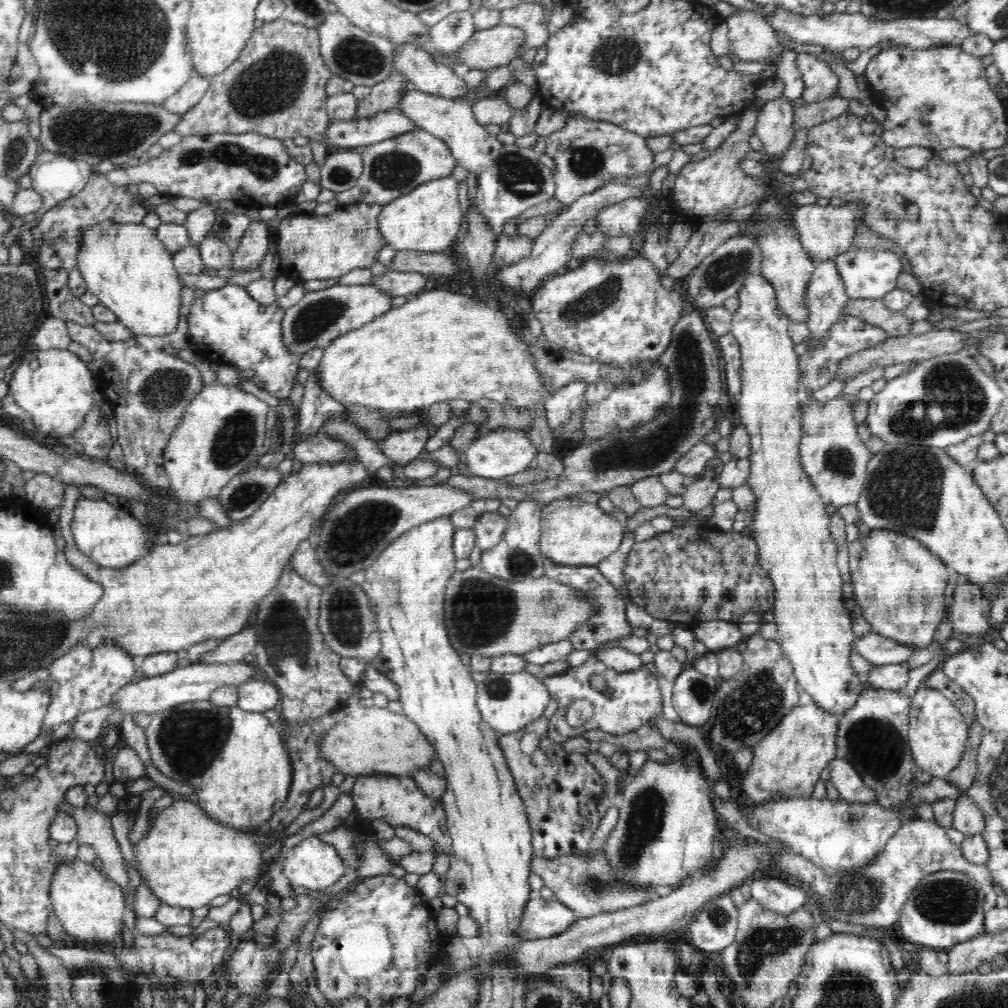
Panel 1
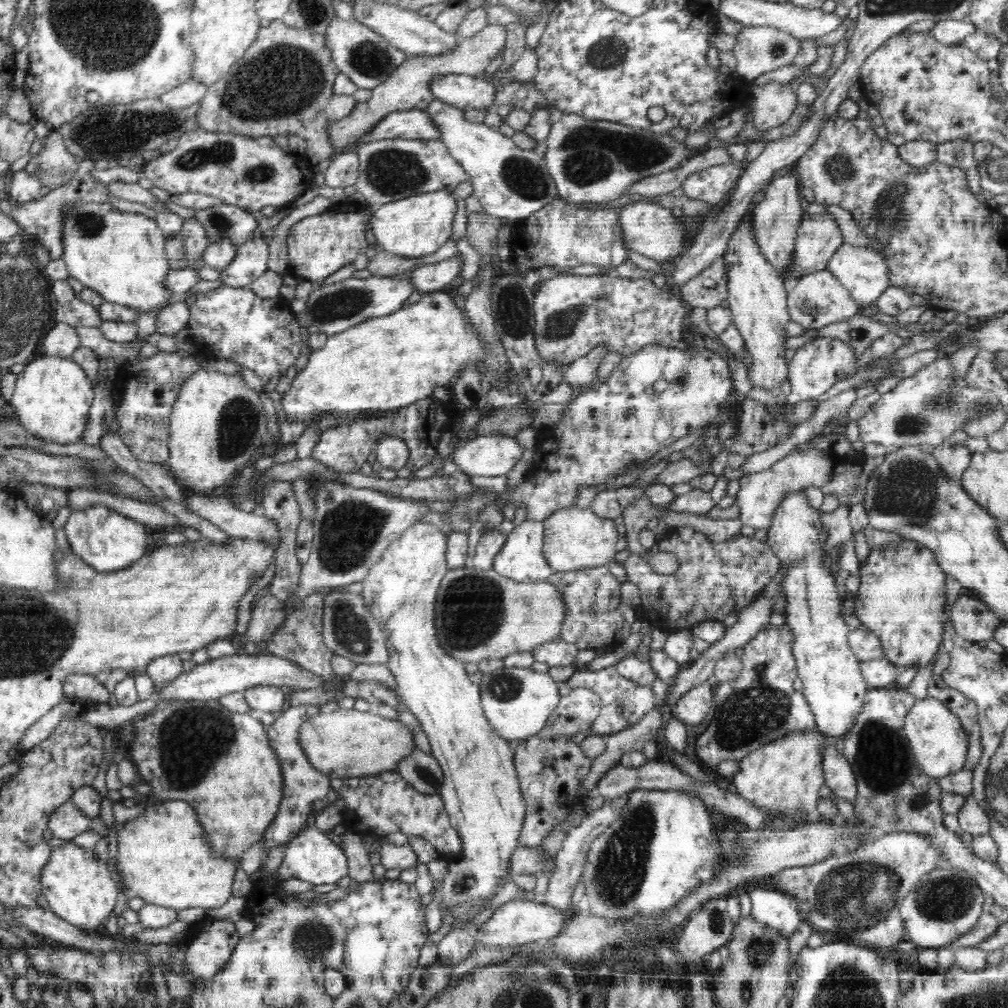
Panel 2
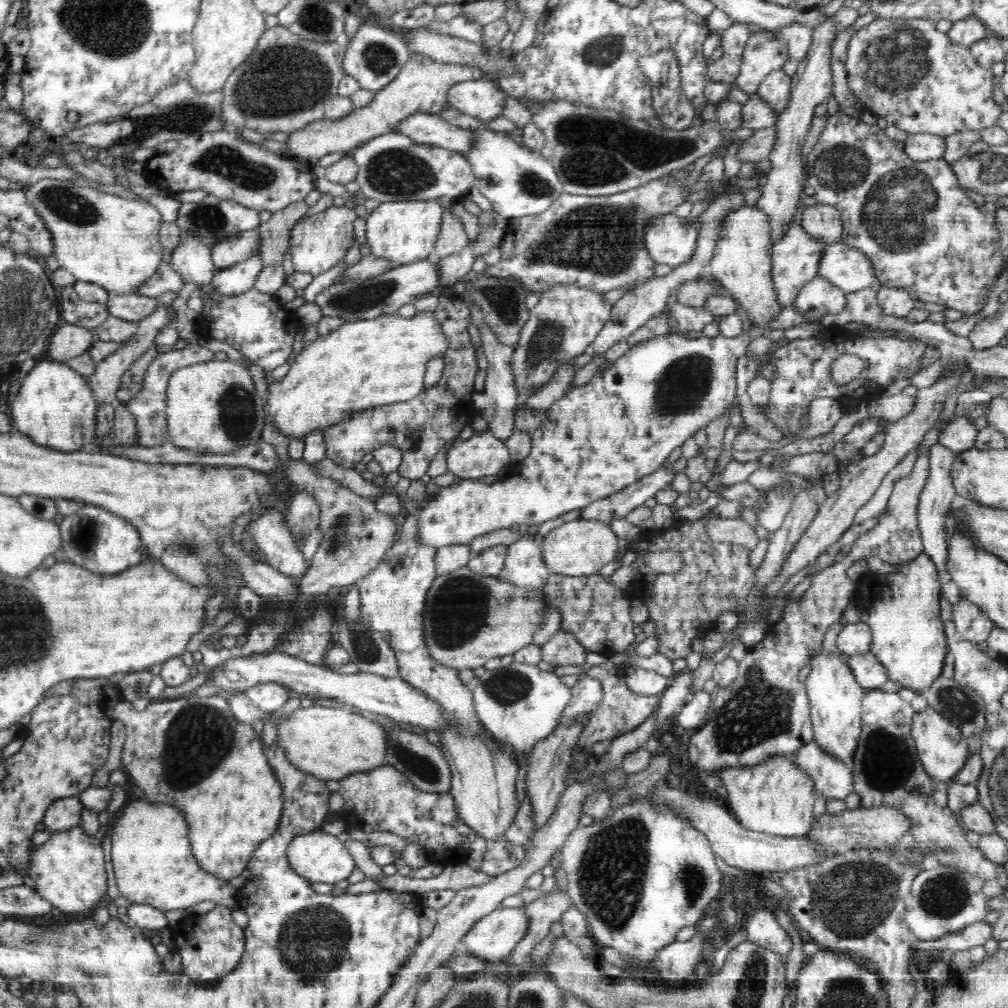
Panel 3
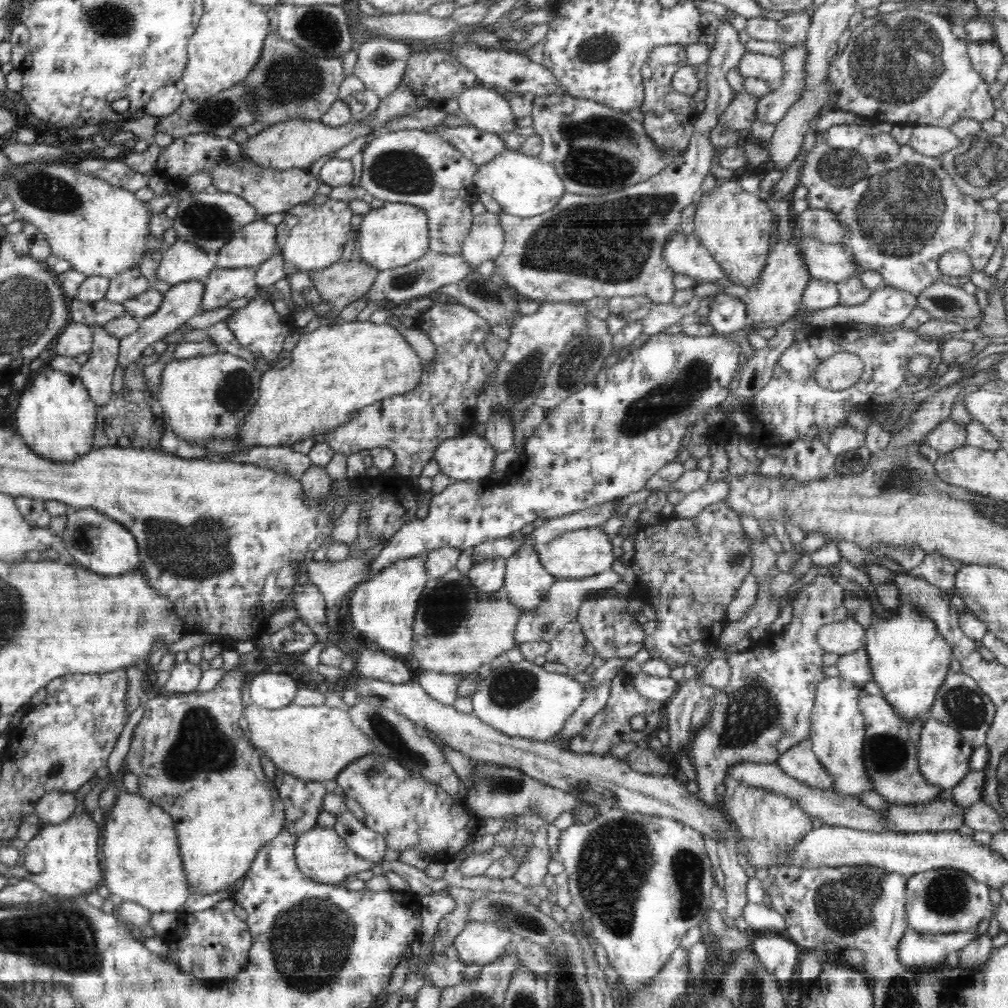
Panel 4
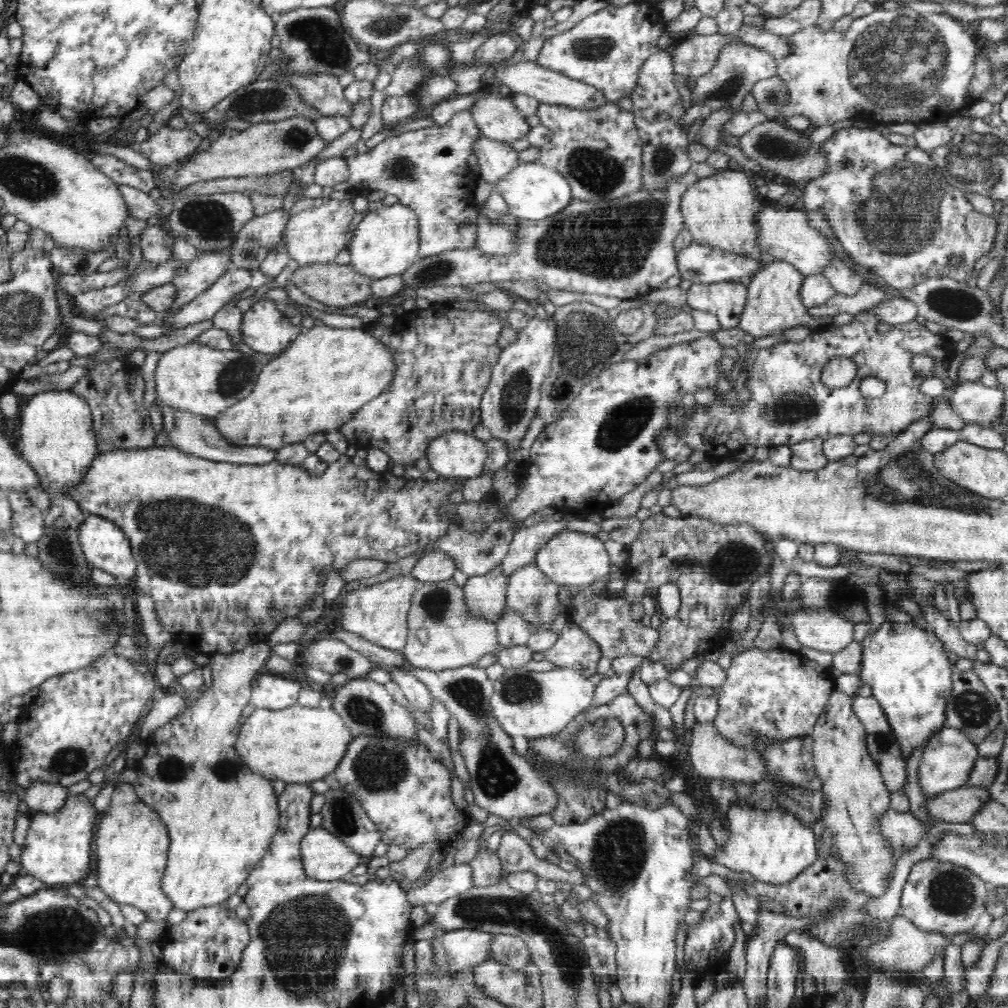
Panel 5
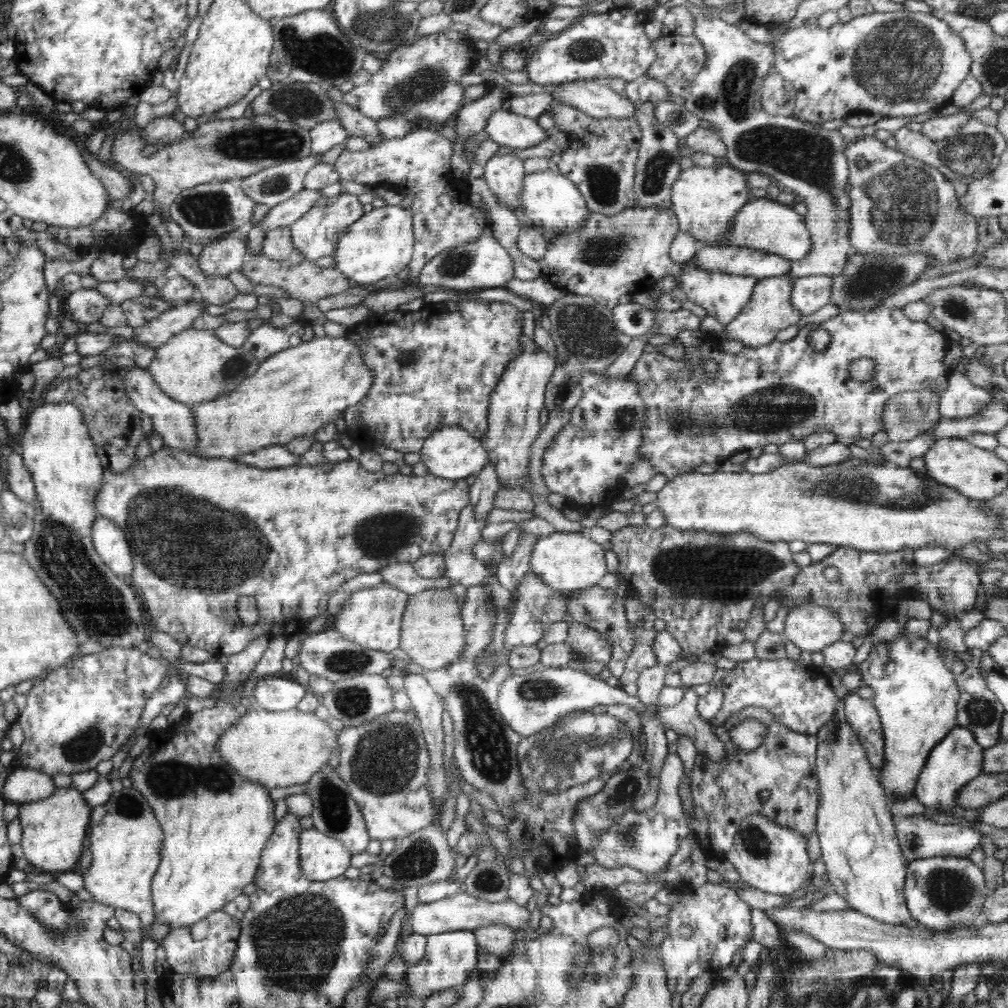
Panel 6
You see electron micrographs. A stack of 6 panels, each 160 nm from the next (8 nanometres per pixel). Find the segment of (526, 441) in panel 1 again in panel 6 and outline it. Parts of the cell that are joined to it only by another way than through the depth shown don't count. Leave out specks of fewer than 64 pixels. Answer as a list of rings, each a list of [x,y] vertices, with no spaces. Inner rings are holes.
[[[448,426],[434,431],[426,438],[419,454],[421,462],[430,473],[450,480],[467,478],[489,463],[488,452],[484,449],[483,442],[458,426]]]

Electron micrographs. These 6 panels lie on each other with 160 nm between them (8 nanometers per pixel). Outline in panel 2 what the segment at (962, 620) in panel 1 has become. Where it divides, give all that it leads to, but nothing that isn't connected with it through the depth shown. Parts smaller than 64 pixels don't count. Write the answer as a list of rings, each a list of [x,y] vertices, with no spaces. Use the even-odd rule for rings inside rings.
[[[966,591],[956,599],[953,605],[951,605],[950,621],[955,631],[964,640],[973,641],[974,643],[981,640],[987,641],[989,638],[992,638],[996,629],[1002,625],[1000,617],[998,617],[984,601],[976,596],[972,596],[972,594]]]

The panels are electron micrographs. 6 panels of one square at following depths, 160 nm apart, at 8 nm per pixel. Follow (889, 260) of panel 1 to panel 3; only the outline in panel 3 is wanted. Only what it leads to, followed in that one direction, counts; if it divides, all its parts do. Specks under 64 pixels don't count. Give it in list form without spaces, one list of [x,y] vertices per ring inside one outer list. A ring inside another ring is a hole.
[[[840,240],[827,244],[818,274],[841,288],[846,294],[879,286],[874,265],[866,255]]]

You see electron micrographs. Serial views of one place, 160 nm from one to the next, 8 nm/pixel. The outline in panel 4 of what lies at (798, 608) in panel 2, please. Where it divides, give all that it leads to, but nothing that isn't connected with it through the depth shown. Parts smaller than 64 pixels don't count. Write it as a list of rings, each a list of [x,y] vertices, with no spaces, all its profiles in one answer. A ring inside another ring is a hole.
[[[840,676],[824,677],[816,685],[815,691],[809,739],[818,761],[834,777],[833,790],[851,797],[873,791],[872,783],[865,773],[863,759],[866,723],[858,704],[862,687]]]

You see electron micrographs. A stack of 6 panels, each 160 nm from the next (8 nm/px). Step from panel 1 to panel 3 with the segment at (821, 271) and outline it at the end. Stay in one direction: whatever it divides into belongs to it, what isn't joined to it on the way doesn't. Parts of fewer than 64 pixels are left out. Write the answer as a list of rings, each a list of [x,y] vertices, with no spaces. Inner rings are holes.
[[[818,274],[813,279],[810,279],[810,282],[802,286],[791,306],[797,308],[802,314],[805,314],[807,320],[821,321],[827,315],[840,314],[844,310],[844,306],[846,306],[846,293]]]

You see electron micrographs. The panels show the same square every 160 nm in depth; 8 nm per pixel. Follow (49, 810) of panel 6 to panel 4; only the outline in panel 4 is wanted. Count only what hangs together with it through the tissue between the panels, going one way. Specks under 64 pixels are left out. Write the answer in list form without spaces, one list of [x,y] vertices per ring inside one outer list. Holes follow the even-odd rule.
[[[88,782],[82,788],[75,790],[76,810],[62,824],[41,824],[38,834],[25,844],[27,852],[37,852],[44,861],[44,869],[40,874],[32,875],[34,882],[46,894],[57,897],[80,897],[94,892],[102,884],[100,860],[98,860],[98,840],[100,829],[83,809],[83,800],[93,784]]]

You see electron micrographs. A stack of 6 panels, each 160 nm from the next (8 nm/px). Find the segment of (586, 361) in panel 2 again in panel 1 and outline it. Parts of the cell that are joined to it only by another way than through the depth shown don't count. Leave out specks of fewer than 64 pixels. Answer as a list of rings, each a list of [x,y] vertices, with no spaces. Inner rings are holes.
[[[582,381],[570,382],[560,391],[554,392],[546,398],[546,418],[552,433],[572,420],[574,412],[579,409],[584,401],[587,386],[588,383]]]

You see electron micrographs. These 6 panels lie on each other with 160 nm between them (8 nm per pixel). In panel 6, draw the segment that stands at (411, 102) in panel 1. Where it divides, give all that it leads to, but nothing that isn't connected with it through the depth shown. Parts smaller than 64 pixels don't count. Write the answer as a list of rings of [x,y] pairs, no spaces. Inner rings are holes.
[[[543,170],[524,175],[524,184],[522,184],[522,193],[519,201],[522,219],[527,220],[532,226],[544,228],[546,236],[572,232],[579,229],[588,214],[588,207],[582,193],[569,180],[566,175],[558,171]]]

